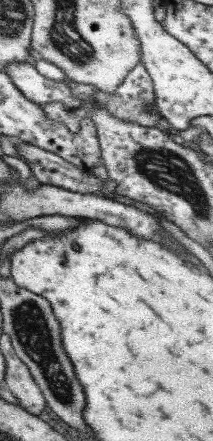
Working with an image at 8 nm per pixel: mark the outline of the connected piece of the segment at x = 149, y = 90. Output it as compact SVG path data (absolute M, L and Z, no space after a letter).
M139 62L126 77L126 80L118 87L114 93L107 93L102 89L96 91L96 98L98 99L98 106L102 109L107 108L107 111L113 117L119 119L129 120L147 127L155 127L157 121L162 119L160 112L155 112L155 91L153 91L153 81L145 69L143 62Z

